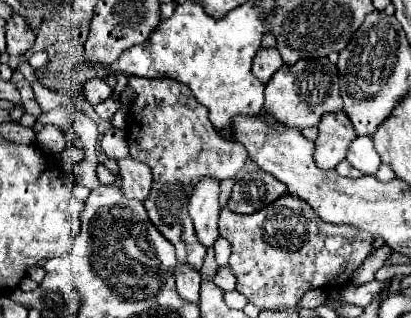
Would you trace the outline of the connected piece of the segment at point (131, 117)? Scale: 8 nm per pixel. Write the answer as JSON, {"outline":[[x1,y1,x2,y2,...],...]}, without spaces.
{"outline":[[129,77,129,87,135,93,135,99,127,109,125,127,131,157,143,161,153,171,153,187,143,205,151,223,175,245,177,261,187,261,199,269,205,249,195,237,187,201,203,177,215,177,217,181,233,179,243,169,247,151,237,141,225,139,211,125,207,107,197,103,191,89,179,85,177,81,171,81,169,77]]}

